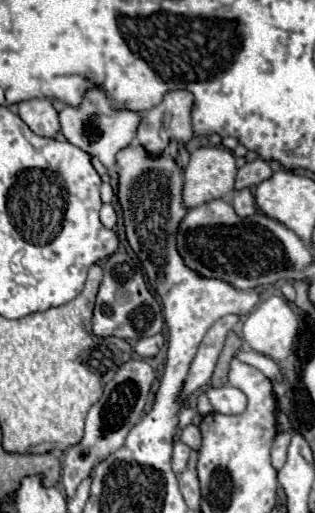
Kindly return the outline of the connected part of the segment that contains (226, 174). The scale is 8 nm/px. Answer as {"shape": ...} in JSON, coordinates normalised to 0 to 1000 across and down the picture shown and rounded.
{"shape":[[[705,285],[629,288],[603,300],[584,331],[578,390],[590,405],[622,405],[667,390],[711,386],[743,370],[749,316],[743,300]]]}

